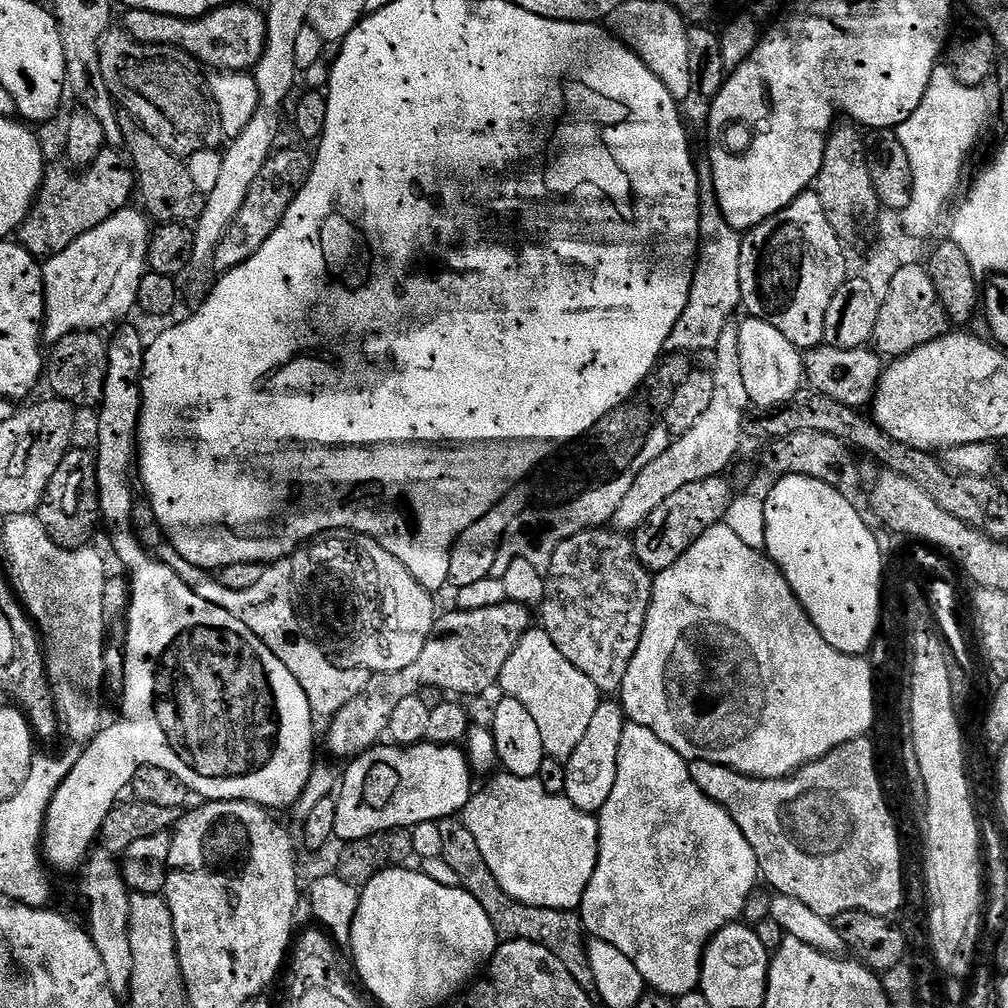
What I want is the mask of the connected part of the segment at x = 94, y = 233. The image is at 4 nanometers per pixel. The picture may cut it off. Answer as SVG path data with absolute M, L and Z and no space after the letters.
M129 206L106 218L102 226L94 226L86 234L79 236L66 250L43 261L44 270L44 331L42 340L45 345L57 344L63 336L71 332L94 332L104 330L107 324L119 325L137 307L138 286L142 282L148 259L148 237L150 220L139 207Z

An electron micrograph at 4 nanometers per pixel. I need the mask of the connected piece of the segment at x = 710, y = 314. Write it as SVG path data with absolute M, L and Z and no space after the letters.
M710 174L701 175L698 182L700 195L700 250L696 253L696 269L692 275L690 298L682 318L674 322L670 338L666 338L666 352L696 352L708 354L715 349L722 330L729 325L728 318L735 308L741 307L740 283L738 282L738 261L742 258L742 236L722 214L714 190L714 178Z

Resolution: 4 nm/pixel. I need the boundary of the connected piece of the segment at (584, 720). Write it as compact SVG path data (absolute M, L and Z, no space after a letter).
M540 626L529 627L528 633L518 642L514 654L506 658L506 666L502 666L498 688L499 691L502 690L501 693L504 696L522 702L522 706L530 710L534 723L538 725L538 730L542 733L542 746L545 753L553 760L565 762L572 757L574 750L578 750L578 742L582 742L583 736L586 735L590 721L594 718L594 710L598 710L598 706L602 703L602 694L598 686L594 686L594 682L590 682L590 678L586 678L586 674L582 674L578 666L562 658L562 650L554 646L550 634L546 634Z

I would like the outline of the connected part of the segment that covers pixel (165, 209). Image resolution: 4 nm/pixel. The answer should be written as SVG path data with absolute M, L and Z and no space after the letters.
M126 111L119 113L119 128L121 134L124 135L125 146L123 145L123 147L126 149L127 159L134 165L138 200L140 196L141 202L139 201L139 203L142 205L143 211L153 221L160 224L191 225L195 222L202 214L206 196L205 193L198 190L198 186L194 186L194 181L190 179L190 170L187 163L170 150L166 150L166 146L162 146L162 142L153 138Z

